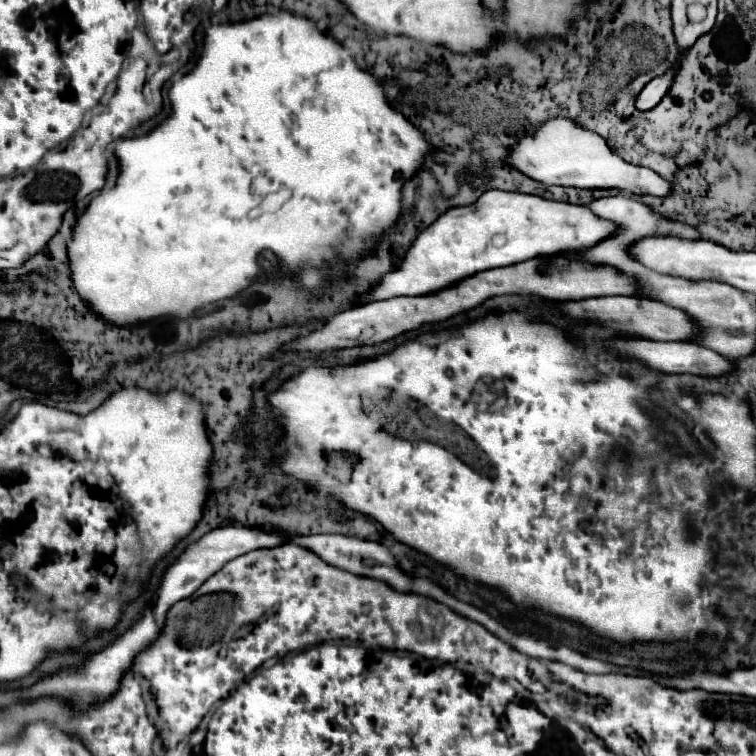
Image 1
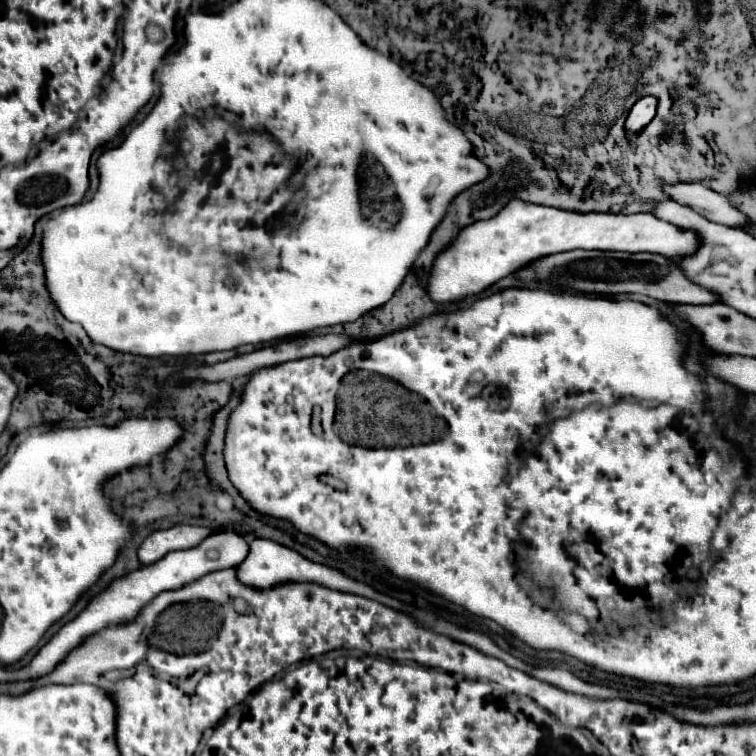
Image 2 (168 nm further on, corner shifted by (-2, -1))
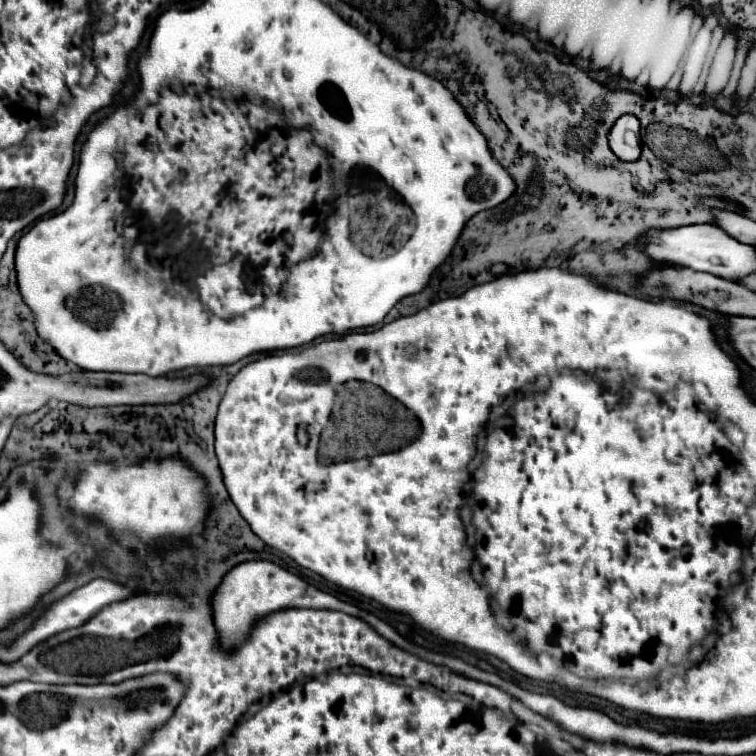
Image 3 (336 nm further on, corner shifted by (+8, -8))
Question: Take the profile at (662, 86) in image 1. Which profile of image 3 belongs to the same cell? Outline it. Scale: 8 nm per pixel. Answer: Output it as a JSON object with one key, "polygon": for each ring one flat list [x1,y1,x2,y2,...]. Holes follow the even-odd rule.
{"polygon":[[631,114,621,116,609,132,609,146,619,160,635,162,641,156,639,120]]}

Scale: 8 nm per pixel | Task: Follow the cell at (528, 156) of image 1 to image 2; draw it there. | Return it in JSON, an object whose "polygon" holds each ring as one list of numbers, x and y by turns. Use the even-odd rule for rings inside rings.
{"polygon":[[671,183,661,187,663,193,667,193,669,199,691,207,699,215,707,217,709,221,727,225,727,227,741,227,747,223,747,217,743,217,725,195,711,191,709,187,701,183]]}

